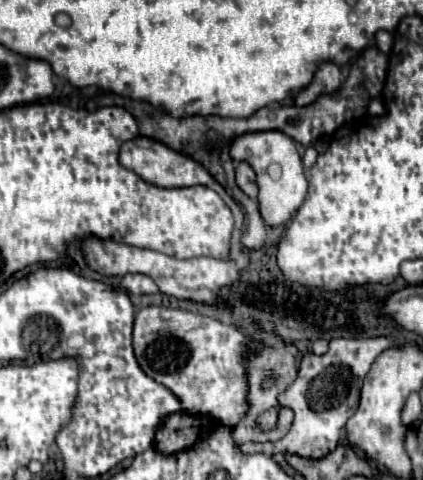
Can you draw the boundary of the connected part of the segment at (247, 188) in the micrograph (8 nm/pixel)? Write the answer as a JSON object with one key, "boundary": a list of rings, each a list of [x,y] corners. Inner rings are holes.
{"boundary":[[[246,161],[236,163],[236,183],[238,183],[238,187],[240,187],[250,199],[256,199],[256,195],[258,195],[256,173],[254,173],[254,169],[252,169]]]}

